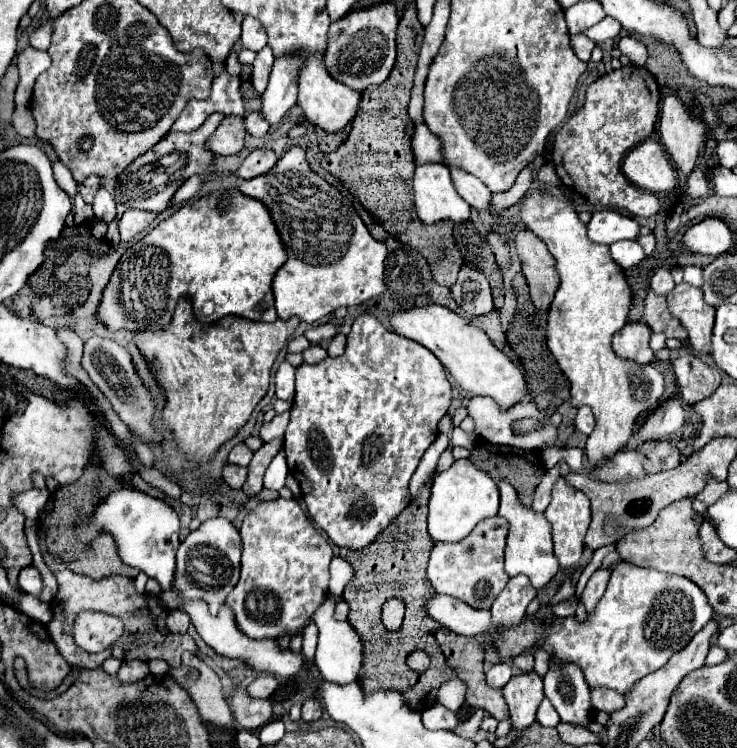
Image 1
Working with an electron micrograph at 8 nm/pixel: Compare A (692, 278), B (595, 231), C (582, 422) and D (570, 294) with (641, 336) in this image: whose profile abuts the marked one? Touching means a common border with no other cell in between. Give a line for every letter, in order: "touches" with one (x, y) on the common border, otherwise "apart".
A: apart
B: apart
C: apart
D: touches (618, 355)

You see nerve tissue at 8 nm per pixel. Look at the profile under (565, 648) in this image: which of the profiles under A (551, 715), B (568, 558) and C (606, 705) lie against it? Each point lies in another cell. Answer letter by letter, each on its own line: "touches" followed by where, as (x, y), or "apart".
A: apart
B: apart
C: touches (609, 688)

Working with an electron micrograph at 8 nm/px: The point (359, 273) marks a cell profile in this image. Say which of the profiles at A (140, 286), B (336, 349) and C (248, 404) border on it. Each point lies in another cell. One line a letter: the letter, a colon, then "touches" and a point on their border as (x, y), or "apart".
A: touches (279, 239)
B: apart
C: touches (289, 318)

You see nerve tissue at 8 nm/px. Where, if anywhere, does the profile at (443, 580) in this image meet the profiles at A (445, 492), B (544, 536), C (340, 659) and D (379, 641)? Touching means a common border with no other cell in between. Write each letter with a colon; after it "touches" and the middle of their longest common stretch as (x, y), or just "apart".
A: touches (469, 532)
B: touches (505, 544)
C: apart
D: touches (426, 570)

